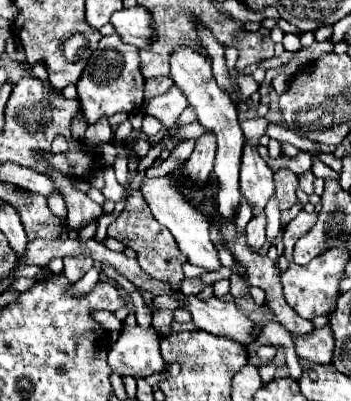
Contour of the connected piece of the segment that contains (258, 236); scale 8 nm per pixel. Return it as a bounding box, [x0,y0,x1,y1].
[245,215,265,249]

